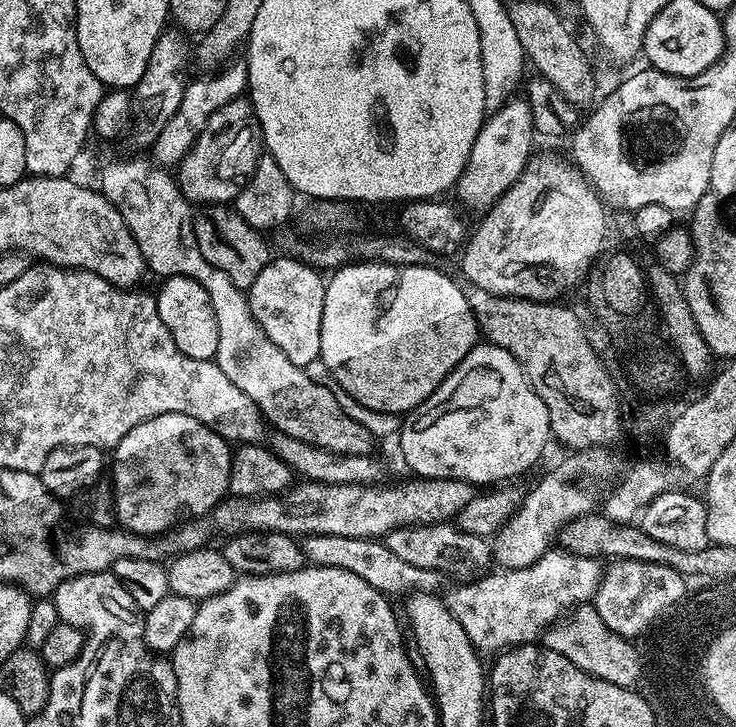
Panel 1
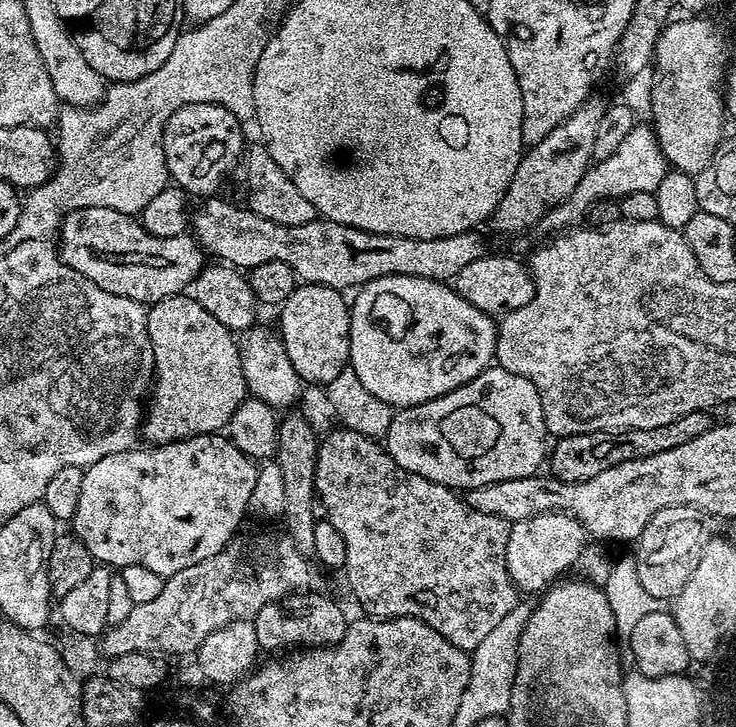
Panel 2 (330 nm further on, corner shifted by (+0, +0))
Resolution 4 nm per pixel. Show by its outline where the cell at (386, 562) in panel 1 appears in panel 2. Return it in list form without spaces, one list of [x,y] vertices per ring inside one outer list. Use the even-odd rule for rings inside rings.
[[[562,512],[517,520],[510,526],[510,530],[510,541],[506,550],[507,572],[521,593],[539,593],[549,587],[560,572],[568,568],[570,570],[575,565],[586,546],[584,528],[572,516]]]

